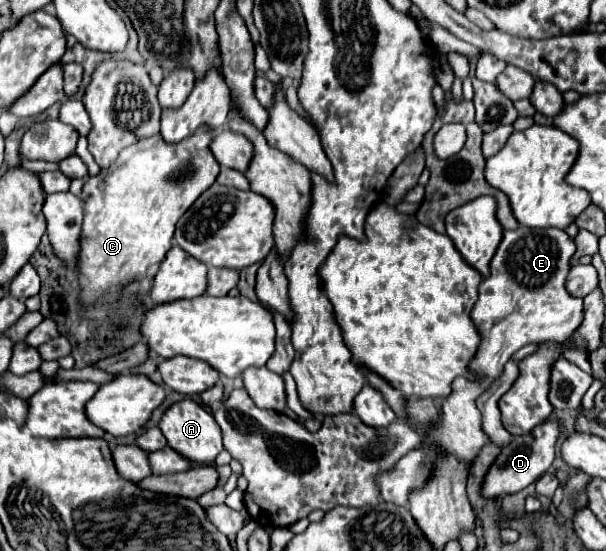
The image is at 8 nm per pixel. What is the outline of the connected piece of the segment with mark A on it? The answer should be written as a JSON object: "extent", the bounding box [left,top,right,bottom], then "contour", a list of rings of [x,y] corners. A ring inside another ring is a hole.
{"extent":[159,399,223,465],"contour":[[[183,399],[183,401],[171,405],[163,413],[163,417],[159,421],[159,429],[161,429],[163,437],[167,439],[167,445],[171,449],[175,449],[181,457],[185,457],[193,463],[209,465],[223,451],[221,429],[217,429],[217,423],[213,421],[213,415],[207,409],[203,409],[201,405],[197,405],[195,401],[191,401],[191,399]]]}

